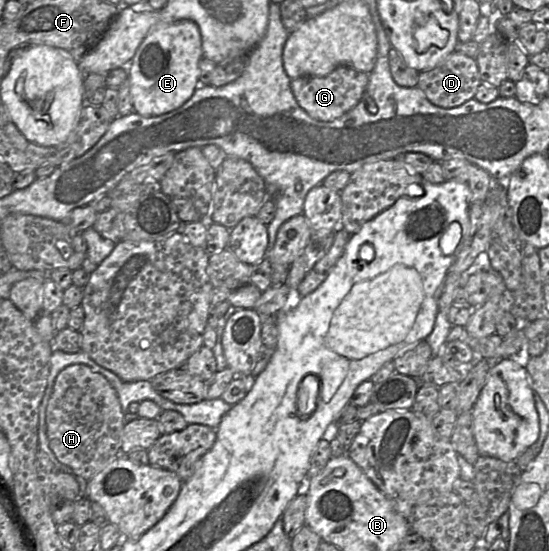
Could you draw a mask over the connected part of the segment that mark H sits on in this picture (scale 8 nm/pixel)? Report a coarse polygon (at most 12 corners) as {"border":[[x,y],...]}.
{"border":[[85,364],[46,409],[56,459],[89,481],[121,452],[116,390]]}

